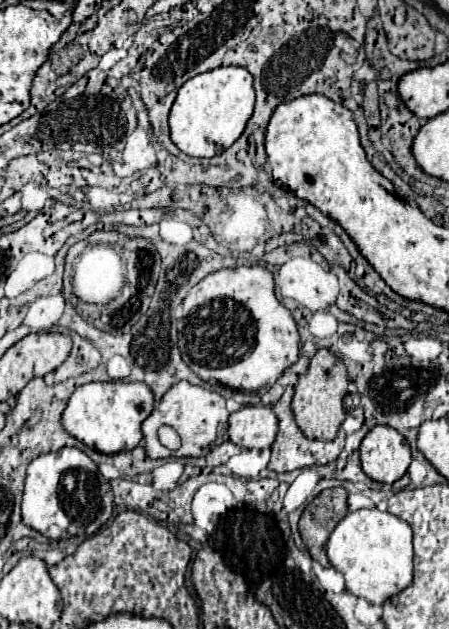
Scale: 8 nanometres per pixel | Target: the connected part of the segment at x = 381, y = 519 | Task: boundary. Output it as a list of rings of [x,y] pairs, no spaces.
[[[360,509],[348,513],[332,531],[326,551],[332,567],[344,575],[346,589],[374,605],[384,605],[386,599],[412,583],[414,551],[410,525],[388,511]]]

